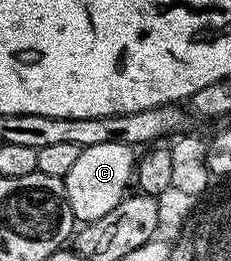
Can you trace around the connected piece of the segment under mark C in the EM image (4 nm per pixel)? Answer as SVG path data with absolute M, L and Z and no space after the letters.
M96 143L93 147L80 149L73 167L69 167L67 174L62 177L76 222L96 221L101 219L101 215L109 215L109 211L113 211L113 207L117 207L117 203L128 196L136 164L136 150L125 143Z

